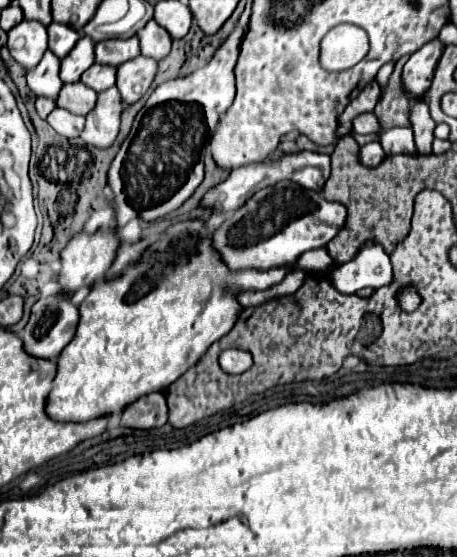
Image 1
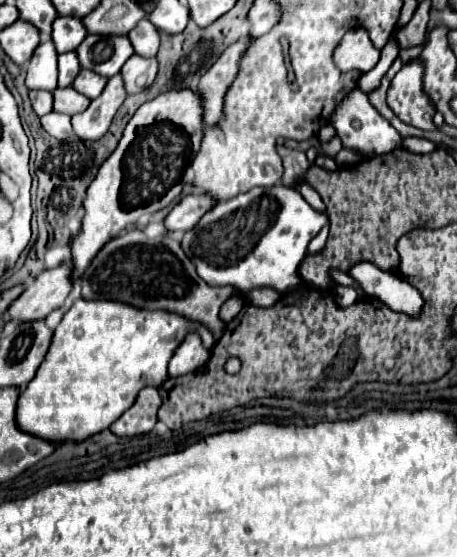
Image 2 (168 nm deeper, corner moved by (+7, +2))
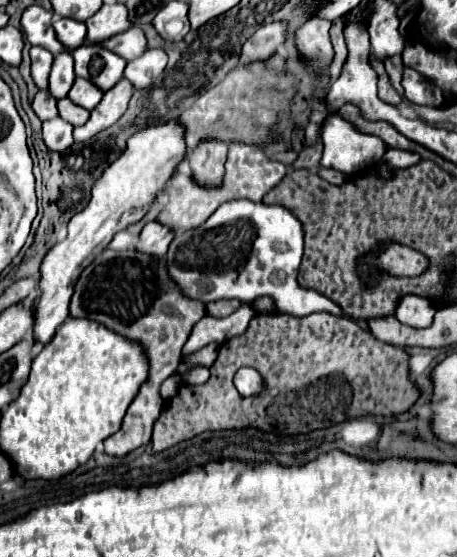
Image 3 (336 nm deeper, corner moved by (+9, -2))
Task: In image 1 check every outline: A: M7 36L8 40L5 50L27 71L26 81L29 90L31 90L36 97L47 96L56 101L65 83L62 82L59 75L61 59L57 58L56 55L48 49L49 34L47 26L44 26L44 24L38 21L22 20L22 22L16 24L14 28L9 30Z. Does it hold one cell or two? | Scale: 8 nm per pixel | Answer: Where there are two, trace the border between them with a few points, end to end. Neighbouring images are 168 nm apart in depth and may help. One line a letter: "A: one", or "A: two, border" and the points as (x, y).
A: two, border (47, 48), (39, 62), (27, 71)

